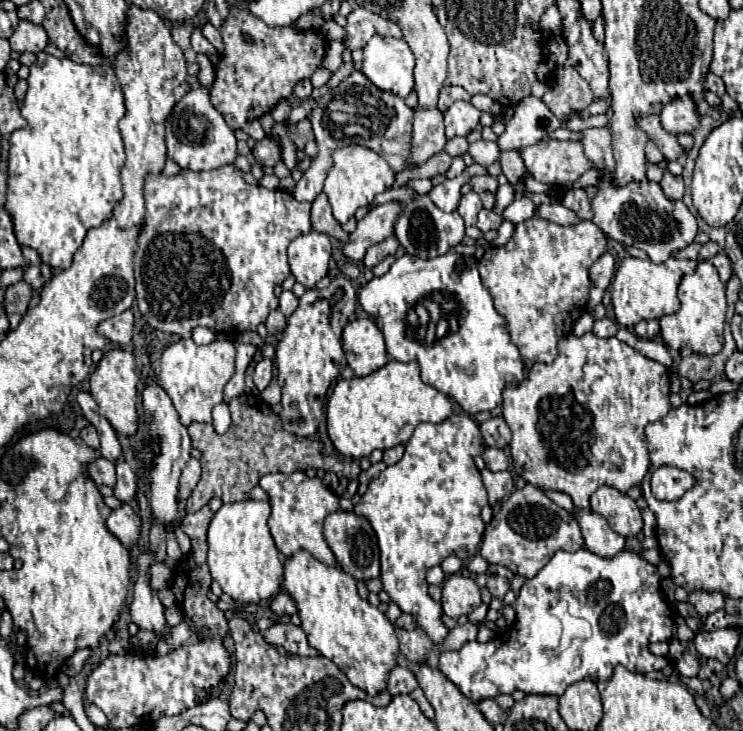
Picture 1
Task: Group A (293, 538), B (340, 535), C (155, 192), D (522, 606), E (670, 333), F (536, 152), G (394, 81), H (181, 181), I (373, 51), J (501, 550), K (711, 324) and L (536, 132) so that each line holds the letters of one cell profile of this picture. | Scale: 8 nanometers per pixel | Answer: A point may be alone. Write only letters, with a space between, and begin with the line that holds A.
A
B
C H
D
E K
F
G I
J
L

